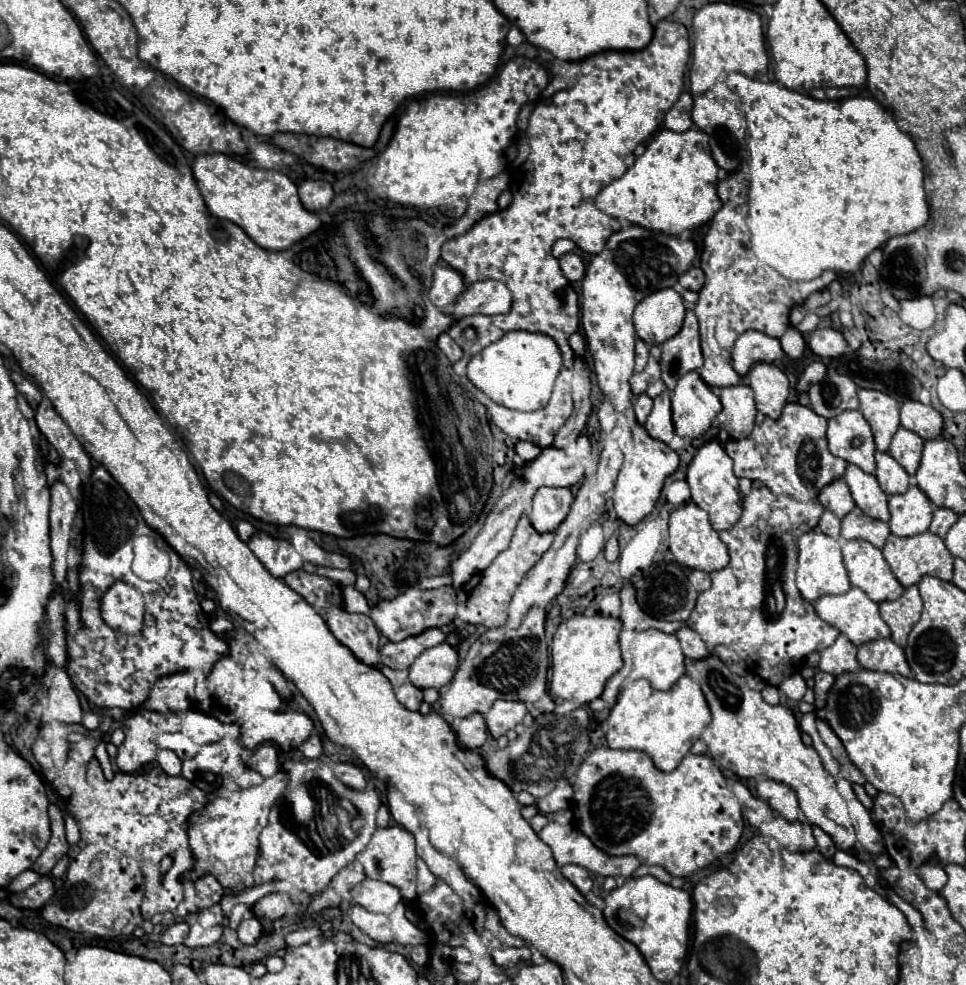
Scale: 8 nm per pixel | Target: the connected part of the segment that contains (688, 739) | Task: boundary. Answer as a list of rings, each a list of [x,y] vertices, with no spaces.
[[[682,675],[668,691],[654,689],[646,679],[628,681],[608,717],[608,747],[612,749],[640,749],[646,751],[658,769],[674,771],[692,743],[700,739],[710,723],[710,709],[698,681]]]

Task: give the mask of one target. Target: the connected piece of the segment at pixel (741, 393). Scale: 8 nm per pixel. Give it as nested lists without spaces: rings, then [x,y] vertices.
[[[746,383],[728,385],[720,389],[722,411],[716,421],[732,435],[732,439],[744,439],[750,435],[756,417],[754,391]]]

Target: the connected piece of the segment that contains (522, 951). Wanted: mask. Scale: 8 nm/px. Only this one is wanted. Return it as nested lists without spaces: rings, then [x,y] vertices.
[[[500,947],[492,953],[494,961],[502,967],[512,967],[516,963],[520,963],[522,957],[530,957],[530,949],[528,947]]]

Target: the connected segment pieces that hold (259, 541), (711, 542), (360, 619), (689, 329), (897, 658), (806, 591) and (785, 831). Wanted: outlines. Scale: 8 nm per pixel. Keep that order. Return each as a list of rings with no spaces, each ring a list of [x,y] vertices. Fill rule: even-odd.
[[[258,533],[248,541],[252,553],[260,559],[260,563],[270,571],[274,577],[284,577],[294,569],[302,569],[304,559],[294,547],[284,539],[274,539],[266,533]]]
[[[686,503],[682,507],[678,507],[672,515],[670,515],[670,533],[668,533],[668,547],[674,553],[675,560],[690,569],[702,569],[706,573],[710,571],[718,571],[724,569],[730,563],[728,557],[728,549],[726,545],[720,541],[718,531],[710,525],[708,521],[708,513],[698,507],[696,503]]]
[[[338,607],[320,611],[332,631],[332,635],[350,649],[350,653],[362,663],[380,669],[380,633],[374,621],[362,613],[348,613]]]
[[[688,309],[682,329],[662,343],[662,381],[668,389],[674,389],[676,381],[688,371],[698,371],[702,361],[698,319],[694,311]]]
[[[890,637],[866,641],[858,647],[858,661],[876,671],[888,671],[888,673],[902,673],[908,675],[910,669],[904,659],[904,651],[900,645],[896,645]]]
[[[808,529],[798,537],[798,569],[796,569],[796,585],[800,593],[808,599],[814,601],[820,595],[826,593],[846,593],[852,583],[848,579],[846,567],[842,563],[842,551],[840,545],[834,537],[824,535],[820,529]]]
[[[774,815],[770,821],[760,825],[760,833],[774,837],[790,851],[810,851],[816,849],[816,839],[812,835],[812,825],[804,819],[786,821],[782,815]]]

